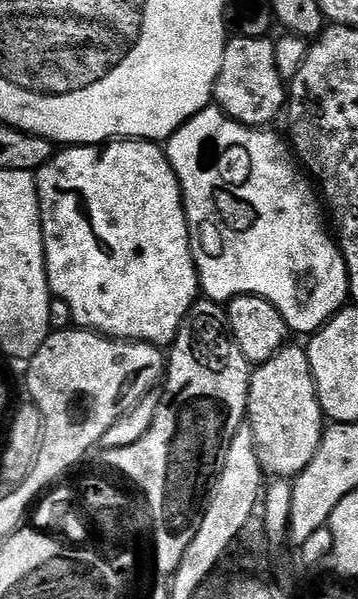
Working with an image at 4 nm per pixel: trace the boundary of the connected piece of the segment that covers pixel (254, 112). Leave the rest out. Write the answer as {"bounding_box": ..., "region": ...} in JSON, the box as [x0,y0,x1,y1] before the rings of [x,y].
{"bounding_box":[213,37,285,128],"region":[[[264,37],[228,39],[213,100],[229,118],[245,126],[261,128],[270,125],[270,120],[285,108],[285,81],[277,70],[274,43]]]}

